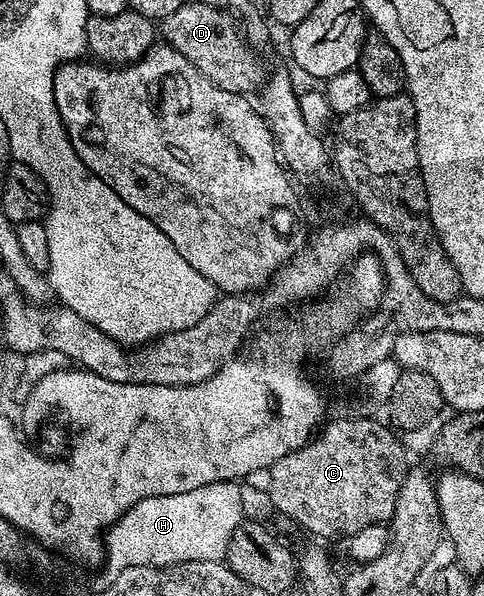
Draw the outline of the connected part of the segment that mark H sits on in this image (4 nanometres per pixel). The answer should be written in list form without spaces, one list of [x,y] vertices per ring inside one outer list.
[[[220,480],[199,486],[199,490],[187,490],[187,494],[143,498],[104,533],[103,568],[116,574],[131,566],[169,568],[187,562],[224,561],[231,534],[247,516],[241,487],[240,483]]]

